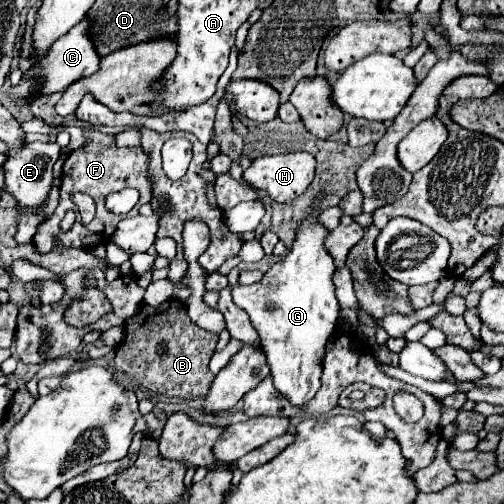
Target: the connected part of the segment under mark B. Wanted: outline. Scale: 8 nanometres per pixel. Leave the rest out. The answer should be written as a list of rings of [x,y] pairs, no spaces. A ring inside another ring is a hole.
[[[167,300],[165,304],[161,304],[159,308],[151,308],[151,306],[143,306],[133,318],[129,318],[125,322],[125,338],[123,342],[117,346],[115,352],[115,368],[129,374],[131,378],[135,378],[143,388],[155,392],[155,394],[163,394],[169,398],[203,398],[207,396],[207,390],[213,382],[213,372],[209,370],[209,360],[215,352],[219,336],[213,332],[207,332],[203,328],[199,328],[197,324],[193,324],[187,316],[187,308],[175,300]],[[165,342],[165,352],[161,352],[161,344]]]

